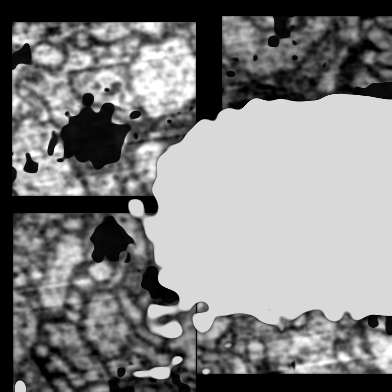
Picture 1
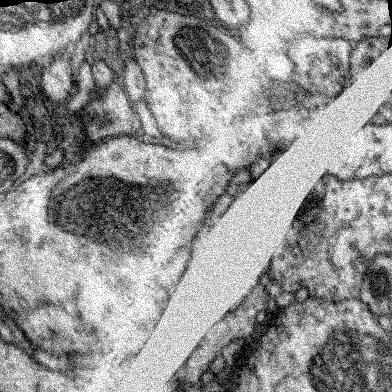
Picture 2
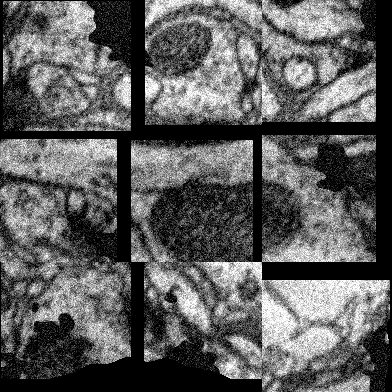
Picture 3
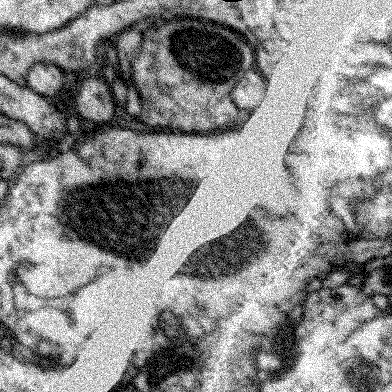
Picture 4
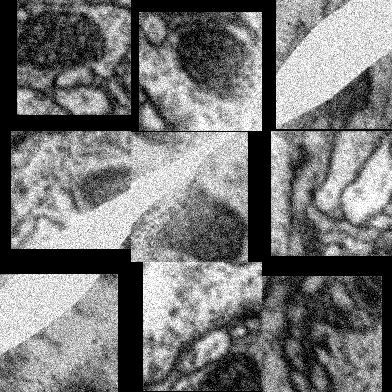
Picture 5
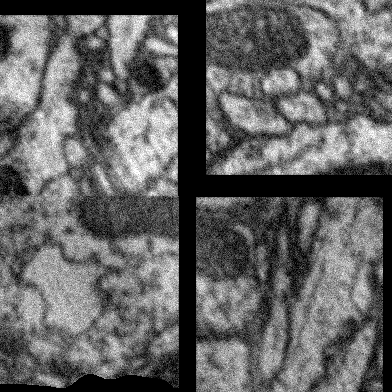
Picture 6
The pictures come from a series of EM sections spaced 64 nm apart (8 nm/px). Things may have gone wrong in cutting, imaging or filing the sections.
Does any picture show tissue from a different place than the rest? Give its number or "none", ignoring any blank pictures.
1

